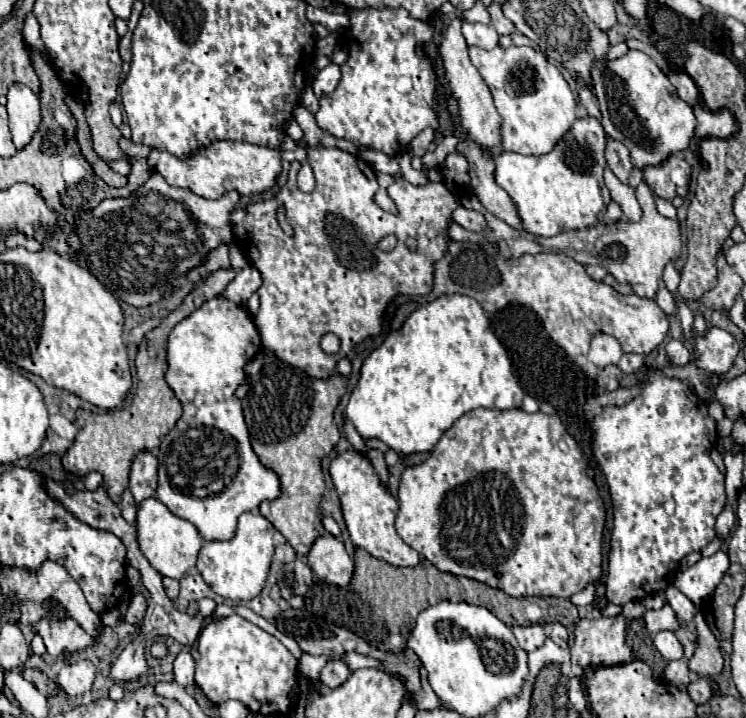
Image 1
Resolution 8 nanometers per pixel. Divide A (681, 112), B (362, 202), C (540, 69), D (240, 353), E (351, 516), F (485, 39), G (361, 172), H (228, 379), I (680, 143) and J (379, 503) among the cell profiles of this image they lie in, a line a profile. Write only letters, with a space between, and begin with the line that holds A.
A I
B G
C
D H
E J
F

